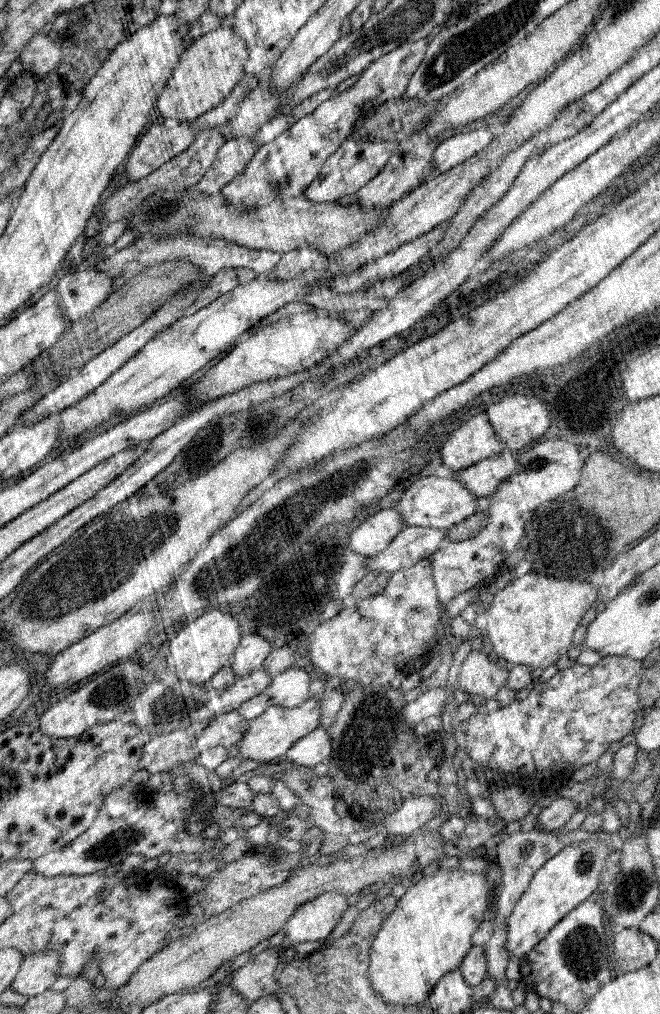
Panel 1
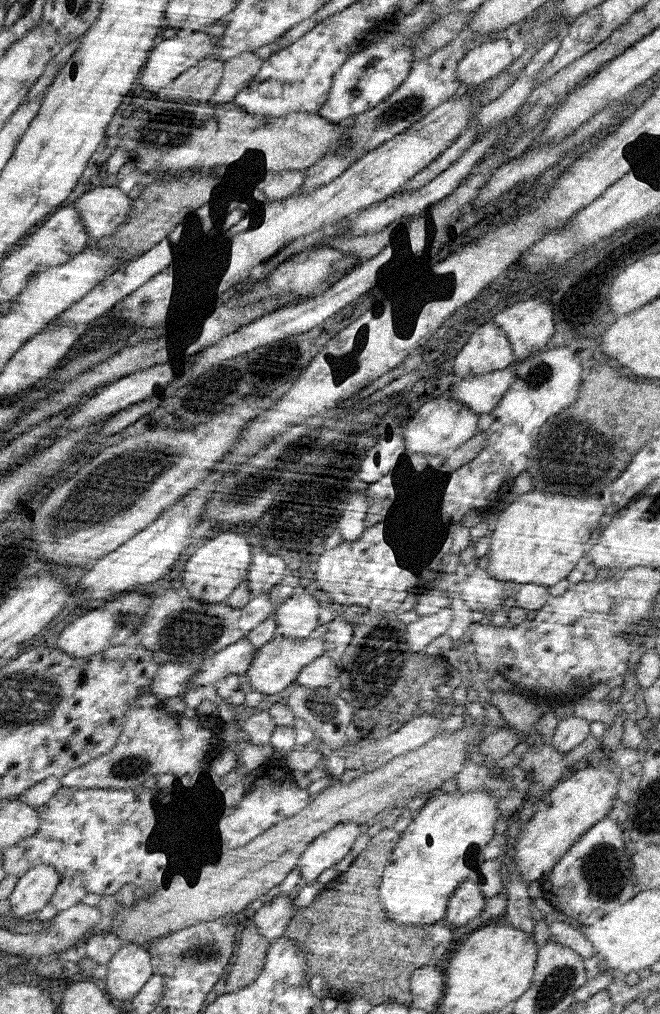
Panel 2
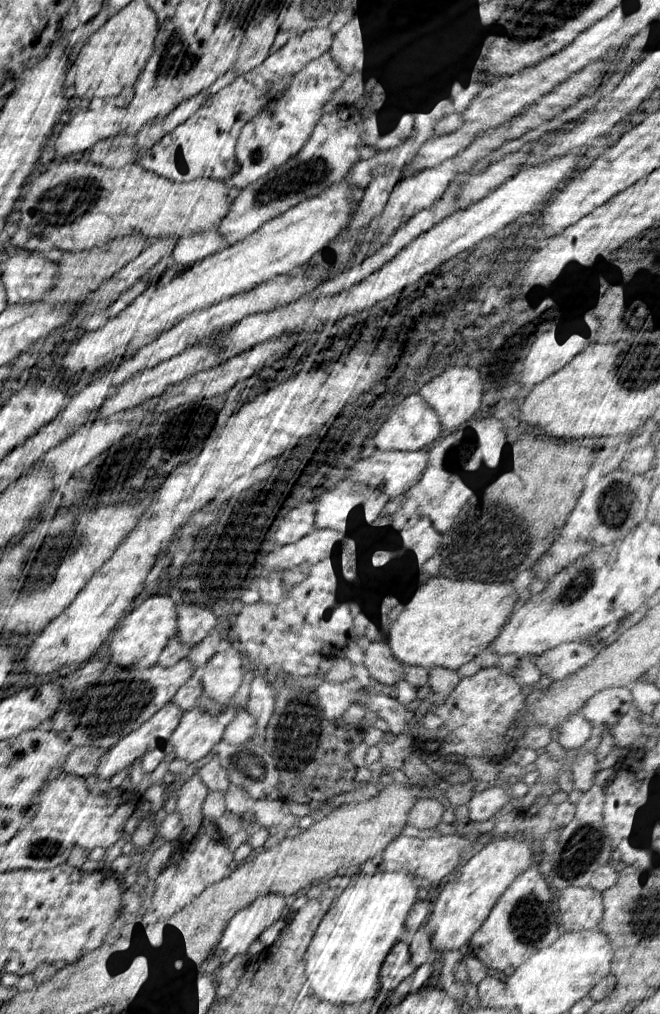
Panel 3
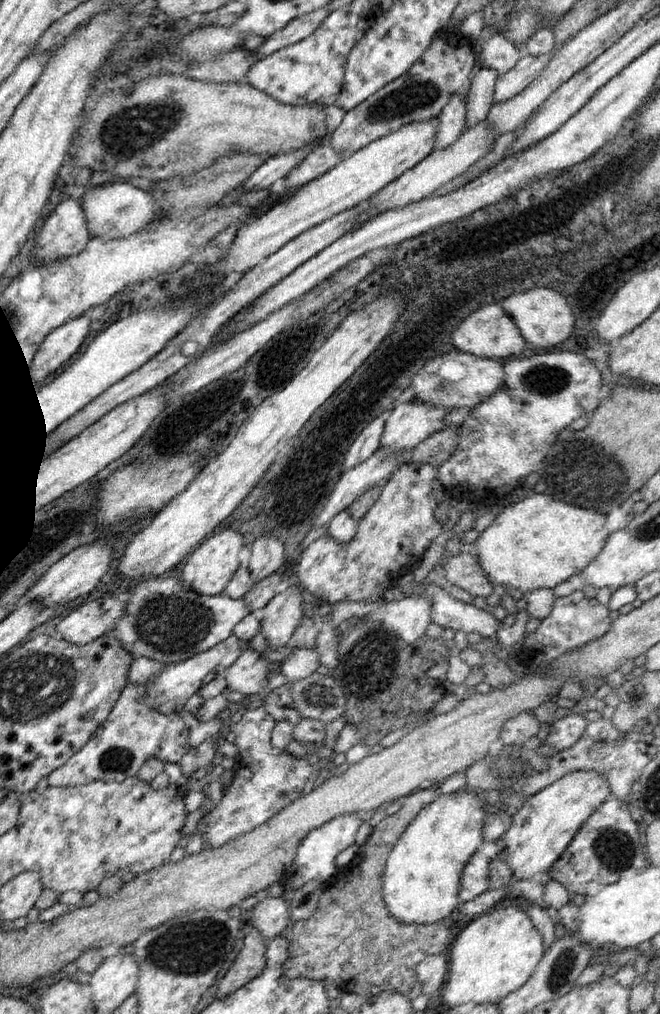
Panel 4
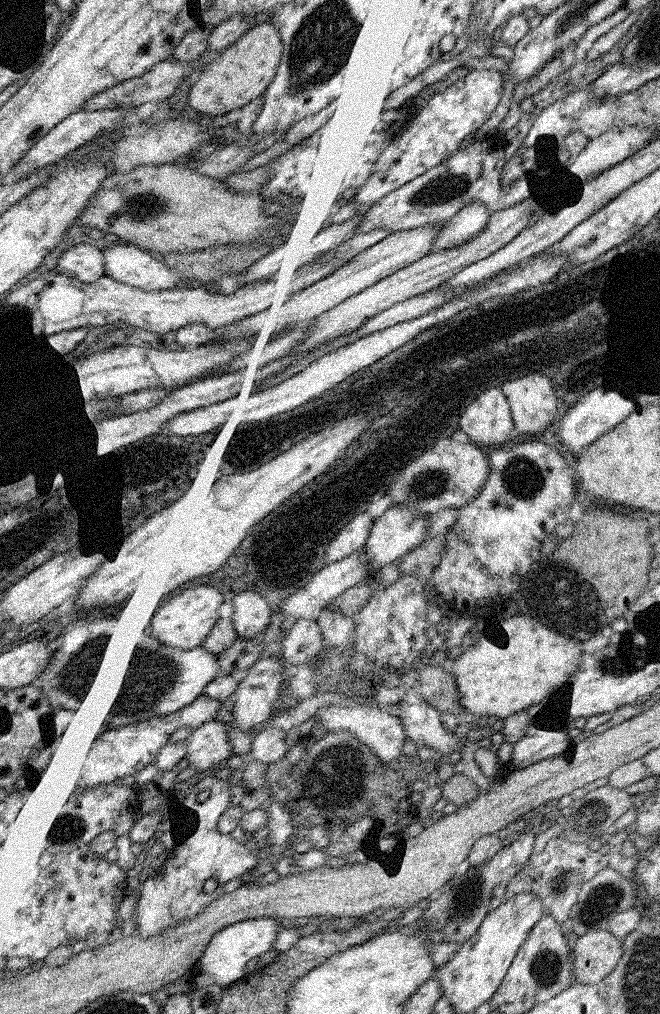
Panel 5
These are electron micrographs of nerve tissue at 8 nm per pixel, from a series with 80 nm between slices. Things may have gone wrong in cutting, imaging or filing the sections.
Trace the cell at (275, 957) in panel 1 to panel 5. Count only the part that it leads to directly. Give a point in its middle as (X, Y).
(178, 1013)

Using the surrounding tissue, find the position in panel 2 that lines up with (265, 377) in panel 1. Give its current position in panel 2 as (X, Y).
(282, 312)

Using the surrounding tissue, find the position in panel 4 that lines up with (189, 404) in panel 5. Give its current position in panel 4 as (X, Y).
(230, 337)

